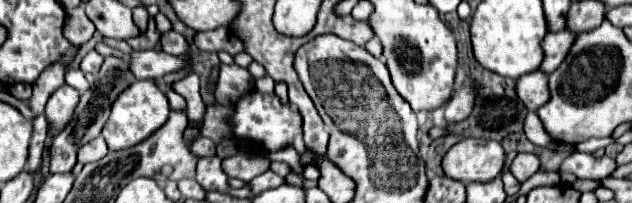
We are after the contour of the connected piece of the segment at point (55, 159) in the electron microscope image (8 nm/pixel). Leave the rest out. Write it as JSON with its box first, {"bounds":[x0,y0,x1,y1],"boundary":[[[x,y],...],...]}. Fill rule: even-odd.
{"bounds":[50,57,134,175],"boundary":[[[106,57],[102,63],[102,69],[98,73],[98,79],[94,81],[94,85],[90,87],[90,91],[80,95],[80,103],[76,107],[74,119],[66,125],[66,129],[52,141],[50,147],[50,175],[54,173],[70,173],[72,167],[76,165],[76,151],[80,145],[92,141],[94,137],[100,135],[104,123],[108,121],[110,115],[110,107],[116,101],[116,97],[134,81],[130,69],[128,69],[128,61],[126,59],[116,59],[116,57]]]}

